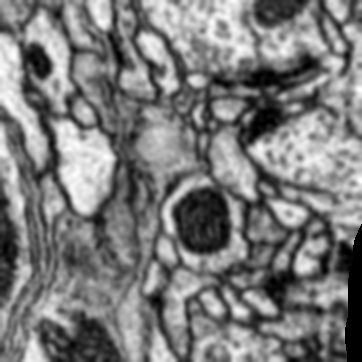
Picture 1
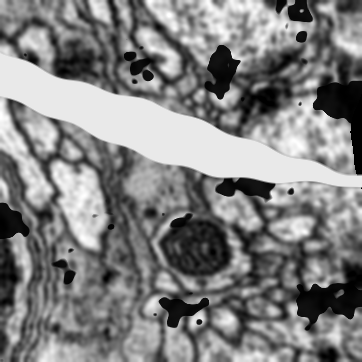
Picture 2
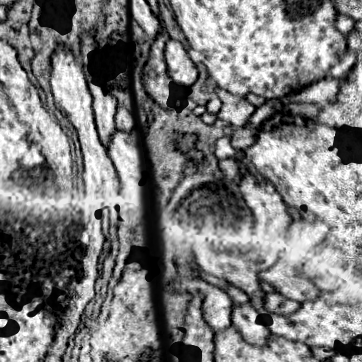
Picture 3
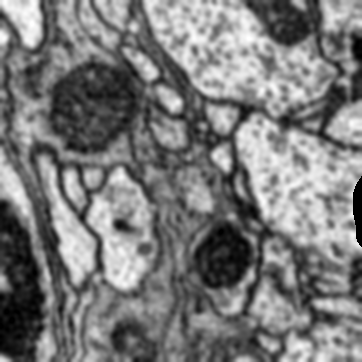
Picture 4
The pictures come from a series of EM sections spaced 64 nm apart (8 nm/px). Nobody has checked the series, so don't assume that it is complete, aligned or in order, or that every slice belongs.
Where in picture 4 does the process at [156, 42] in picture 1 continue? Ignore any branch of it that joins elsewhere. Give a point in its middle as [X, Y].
[171, 100]

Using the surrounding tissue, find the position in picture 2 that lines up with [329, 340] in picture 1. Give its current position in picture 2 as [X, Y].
[344, 349]

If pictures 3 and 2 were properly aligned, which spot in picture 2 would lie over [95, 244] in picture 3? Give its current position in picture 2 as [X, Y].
[28, 269]

